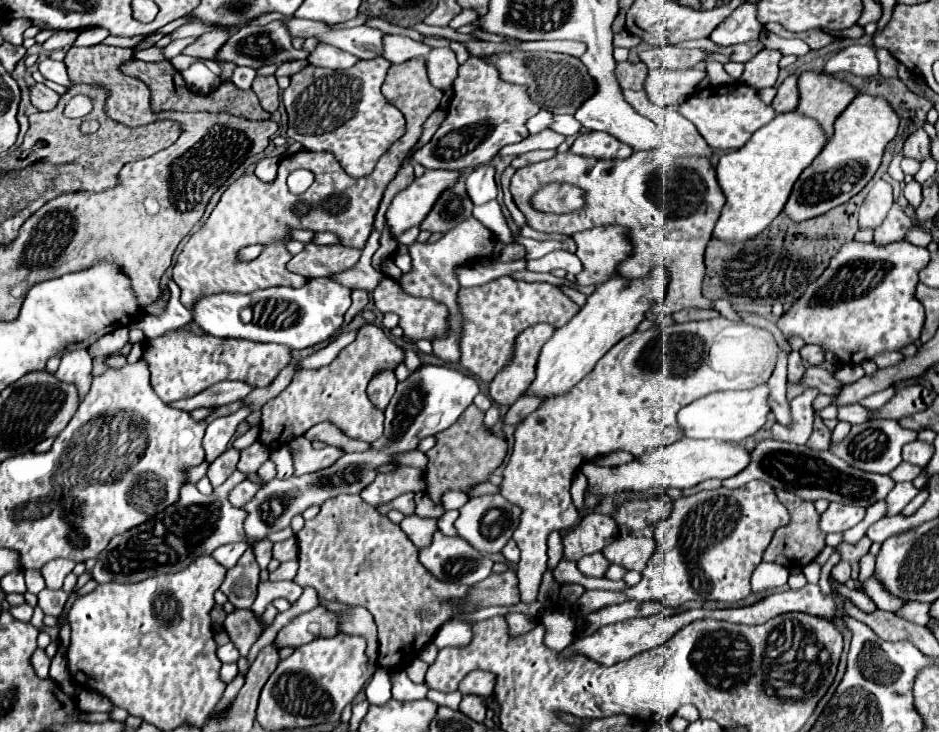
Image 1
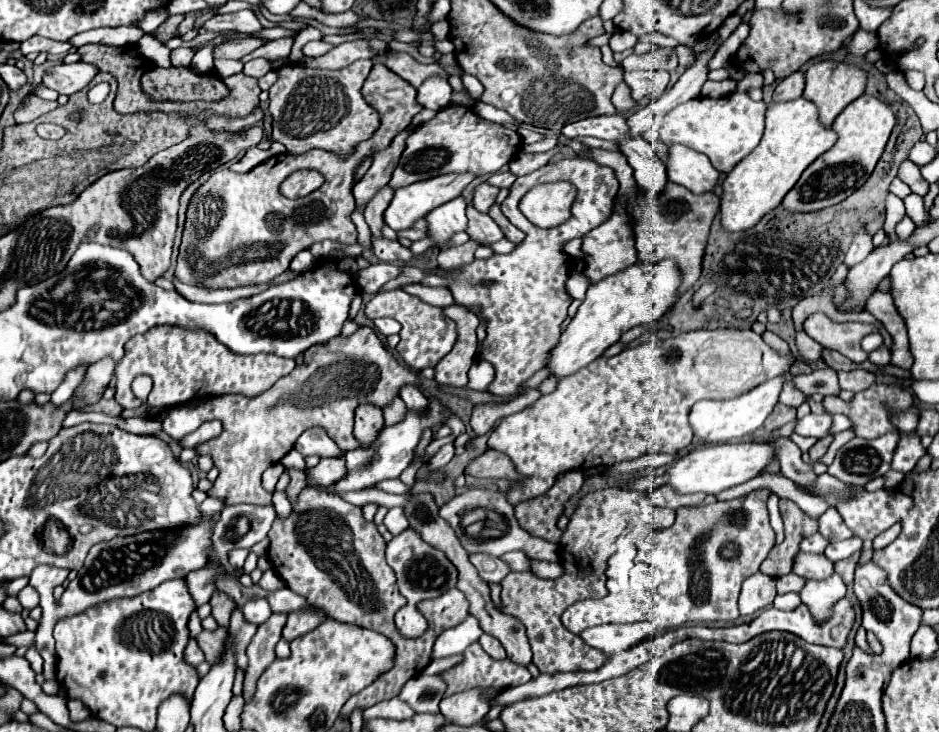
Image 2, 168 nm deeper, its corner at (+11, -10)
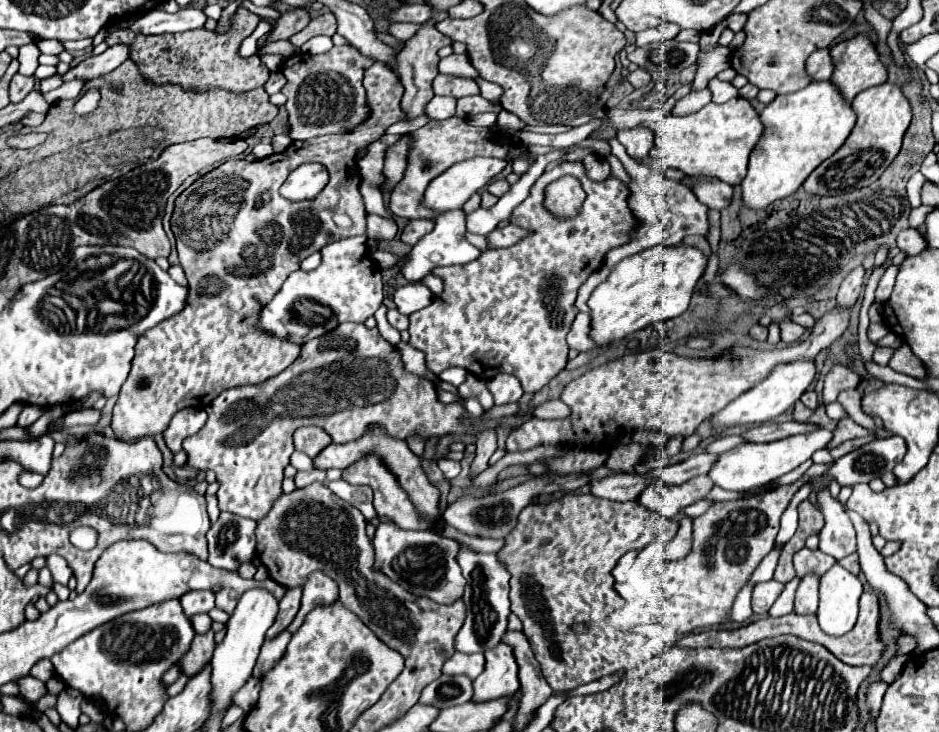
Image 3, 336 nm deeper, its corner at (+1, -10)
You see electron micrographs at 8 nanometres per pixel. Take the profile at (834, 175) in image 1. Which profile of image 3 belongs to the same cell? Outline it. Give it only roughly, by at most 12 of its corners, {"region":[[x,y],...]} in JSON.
{"region":[[898,86],[852,100],[848,142],[808,194],[866,188],[900,152],[912,110]]}

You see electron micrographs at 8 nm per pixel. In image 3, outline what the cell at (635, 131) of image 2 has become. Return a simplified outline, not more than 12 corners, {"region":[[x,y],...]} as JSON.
{"region":[[646,126],[618,130],[630,158],[648,156],[654,134]]}

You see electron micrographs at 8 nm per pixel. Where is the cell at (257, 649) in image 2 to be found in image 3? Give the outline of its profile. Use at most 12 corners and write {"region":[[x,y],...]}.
{"region":[[302,588],[286,590],[276,622],[266,632],[272,640],[288,628],[300,610]]}

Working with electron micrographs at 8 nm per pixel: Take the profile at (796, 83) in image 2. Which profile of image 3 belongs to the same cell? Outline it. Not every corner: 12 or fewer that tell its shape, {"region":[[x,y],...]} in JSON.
{"region":[[818,50],[806,60],[812,82],[830,80],[830,50]]}

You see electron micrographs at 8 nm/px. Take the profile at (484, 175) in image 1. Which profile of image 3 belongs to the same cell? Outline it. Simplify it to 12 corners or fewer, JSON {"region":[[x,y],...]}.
{"region":[[462,208],[436,216],[436,228],[410,250],[404,278],[420,282],[434,266],[466,264]]}

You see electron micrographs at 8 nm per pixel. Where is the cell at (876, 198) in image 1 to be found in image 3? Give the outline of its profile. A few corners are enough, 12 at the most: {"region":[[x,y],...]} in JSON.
{"region":[[858,266],[844,278],[836,302],[852,306],[864,288],[866,268]]}

